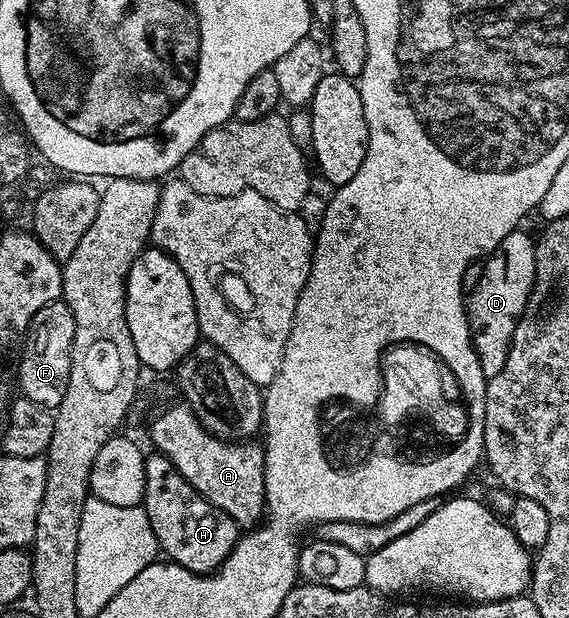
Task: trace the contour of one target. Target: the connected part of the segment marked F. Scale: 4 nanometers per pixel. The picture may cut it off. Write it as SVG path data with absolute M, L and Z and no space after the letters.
M51 302L37 316L33 316L31 327L21 343L23 359L19 362L19 386L22 397L33 400L39 406L54 408L65 400L65 388L69 388L69 368L73 352L75 321L67 303Z

